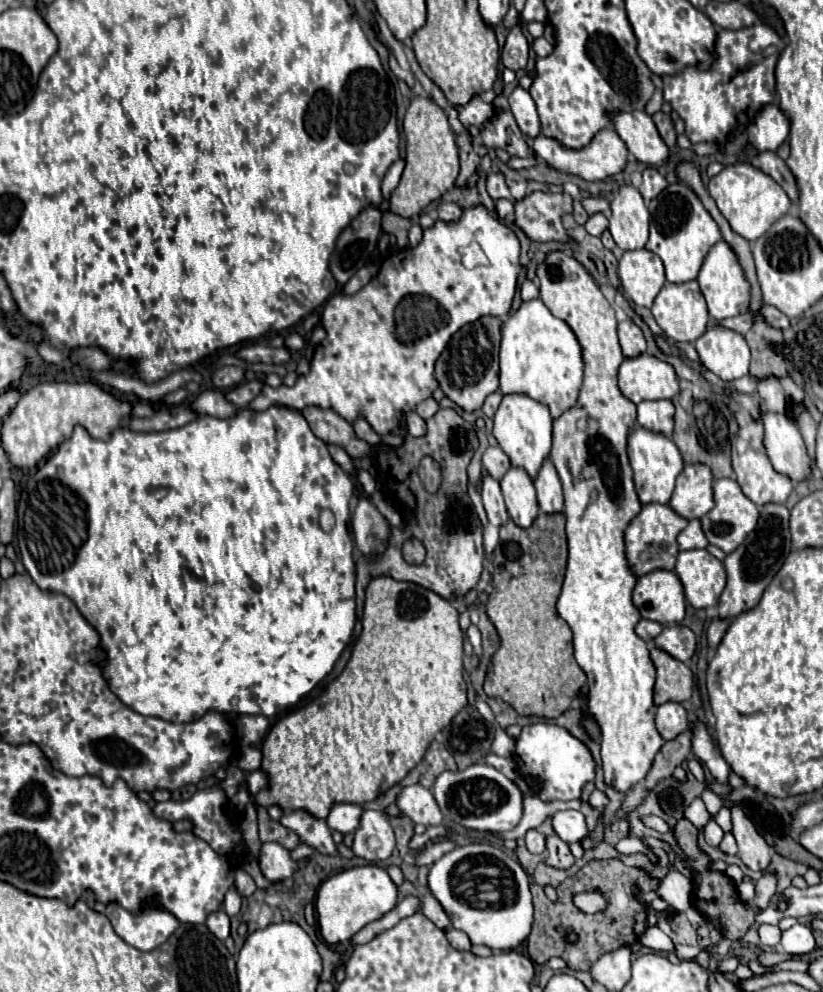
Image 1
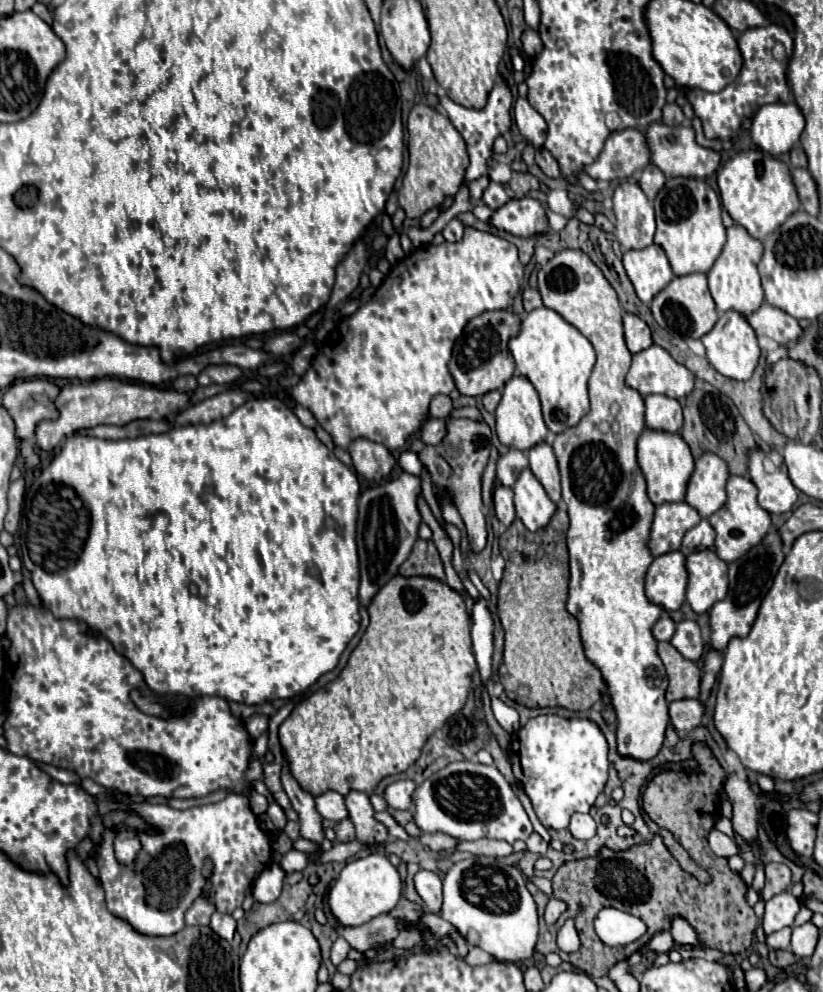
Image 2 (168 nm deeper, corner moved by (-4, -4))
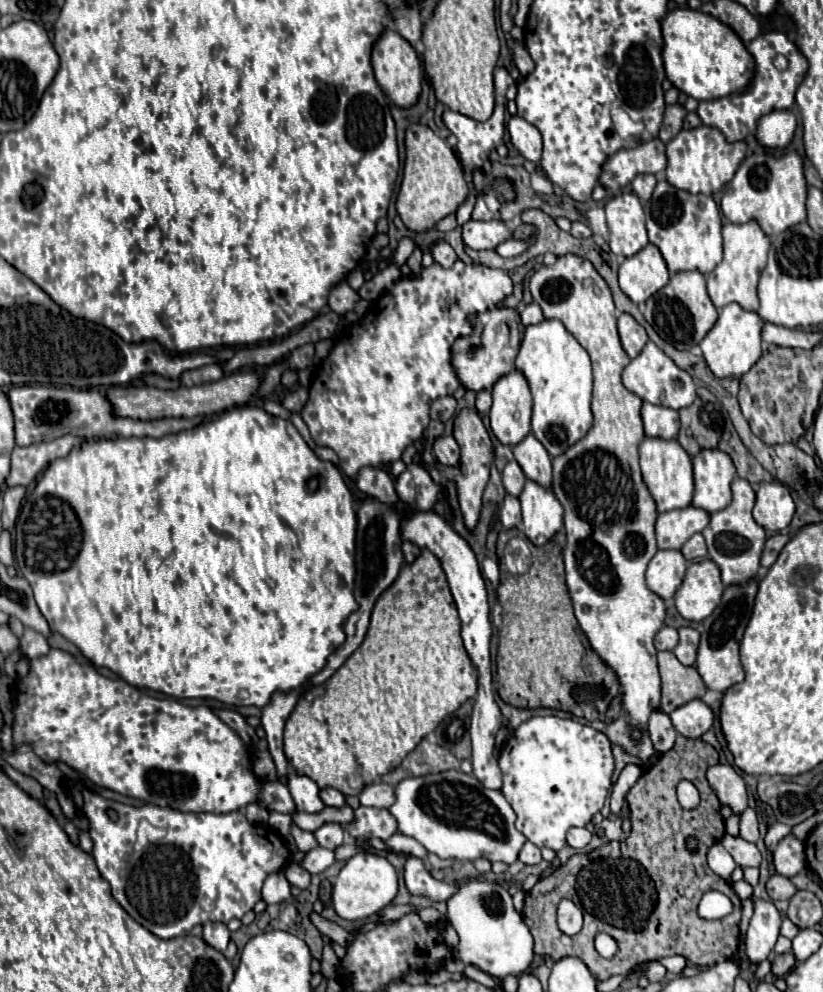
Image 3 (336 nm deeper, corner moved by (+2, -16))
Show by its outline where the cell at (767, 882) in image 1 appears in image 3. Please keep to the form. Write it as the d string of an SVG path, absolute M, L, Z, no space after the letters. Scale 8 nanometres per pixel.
M774 874L766 882L766 892L772 900L790 900L796 894L796 888L786 876Z

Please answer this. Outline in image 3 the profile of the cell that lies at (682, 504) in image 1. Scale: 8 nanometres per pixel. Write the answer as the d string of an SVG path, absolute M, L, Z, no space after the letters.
M706 450L694 456L694 498L692 506L714 514L730 504L730 482L736 476L730 456Z

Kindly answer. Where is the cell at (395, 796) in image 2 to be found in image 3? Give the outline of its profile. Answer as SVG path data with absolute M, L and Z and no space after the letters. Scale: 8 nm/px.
M370 784L362 790L358 798L362 806L372 806L372 808L390 808L396 800L394 786L390 784Z

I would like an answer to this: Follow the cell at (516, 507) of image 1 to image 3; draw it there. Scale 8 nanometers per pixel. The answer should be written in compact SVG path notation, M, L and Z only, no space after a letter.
M526 480L518 496L522 506L522 530L534 546L546 544L562 528L562 506L556 496L542 486Z

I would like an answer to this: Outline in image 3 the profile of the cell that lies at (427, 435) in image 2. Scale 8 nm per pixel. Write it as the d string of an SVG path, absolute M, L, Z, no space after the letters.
M440 436L432 444L432 452L438 458L438 462L446 466L456 466L458 464L458 444L452 436Z

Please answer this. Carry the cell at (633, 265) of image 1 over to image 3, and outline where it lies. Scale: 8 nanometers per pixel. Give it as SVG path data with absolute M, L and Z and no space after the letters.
M648 244L642 252L626 258L618 270L622 292L642 306L654 292L668 284L668 268L658 248Z

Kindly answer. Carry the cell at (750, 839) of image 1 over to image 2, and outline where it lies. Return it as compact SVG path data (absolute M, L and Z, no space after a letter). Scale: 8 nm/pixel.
M728 774L724 790L734 806L734 816L732 816L734 830L746 842L756 844L756 840L758 840L758 830L756 830L758 808L756 808L756 794L752 792L750 782L740 780L736 774Z

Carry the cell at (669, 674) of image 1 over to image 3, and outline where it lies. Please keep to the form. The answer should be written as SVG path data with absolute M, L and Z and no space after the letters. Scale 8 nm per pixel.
M658 652L658 668L662 678L662 712L670 714L690 700L702 698L706 684L694 666L684 666L672 652Z

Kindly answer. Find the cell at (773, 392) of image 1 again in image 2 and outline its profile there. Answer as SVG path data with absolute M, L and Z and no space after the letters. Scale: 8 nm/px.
M752 450L748 474L758 486L758 504L764 510L770 514L792 510L798 500L798 490L792 480L788 480L788 468L784 468L784 458L776 450Z

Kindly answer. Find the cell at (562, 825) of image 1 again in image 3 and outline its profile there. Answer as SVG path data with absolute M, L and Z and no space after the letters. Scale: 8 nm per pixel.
M570 828L568 830L568 846L576 848L576 850L582 850L584 846L588 846L590 838L592 838L592 834L586 828Z

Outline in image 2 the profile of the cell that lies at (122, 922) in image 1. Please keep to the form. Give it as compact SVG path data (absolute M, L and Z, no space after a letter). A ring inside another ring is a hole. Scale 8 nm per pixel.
M228 794L222 802L196 806L188 810L176 810L166 804L150 804L150 802L132 802L128 804L138 816L144 818L148 826L154 828L154 832L138 830L136 836L142 844L140 856L126 866L120 864L114 856L114 830L104 830L104 836L100 840L100 852L98 852L98 872L100 880L106 892L106 906L112 914L124 918L134 926L134 930L148 934L148 936L172 936L180 932L184 924L184 912L192 906L192 902L200 896L208 896L210 902L216 906L218 912L232 914L234 908L242 906L246 894L252 892L252 886L256 878L272 864L272 838L268 832L264 832L258 822L256 814L250 810L250 800L244 794ZM204 860L212 862L212 876L202 876Z

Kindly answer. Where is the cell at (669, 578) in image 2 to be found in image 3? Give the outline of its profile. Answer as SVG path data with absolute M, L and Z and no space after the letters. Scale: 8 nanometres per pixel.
M660 550L648 564L646 584L662 600L670 600L680 588L686 568L688 564L680 550Z

